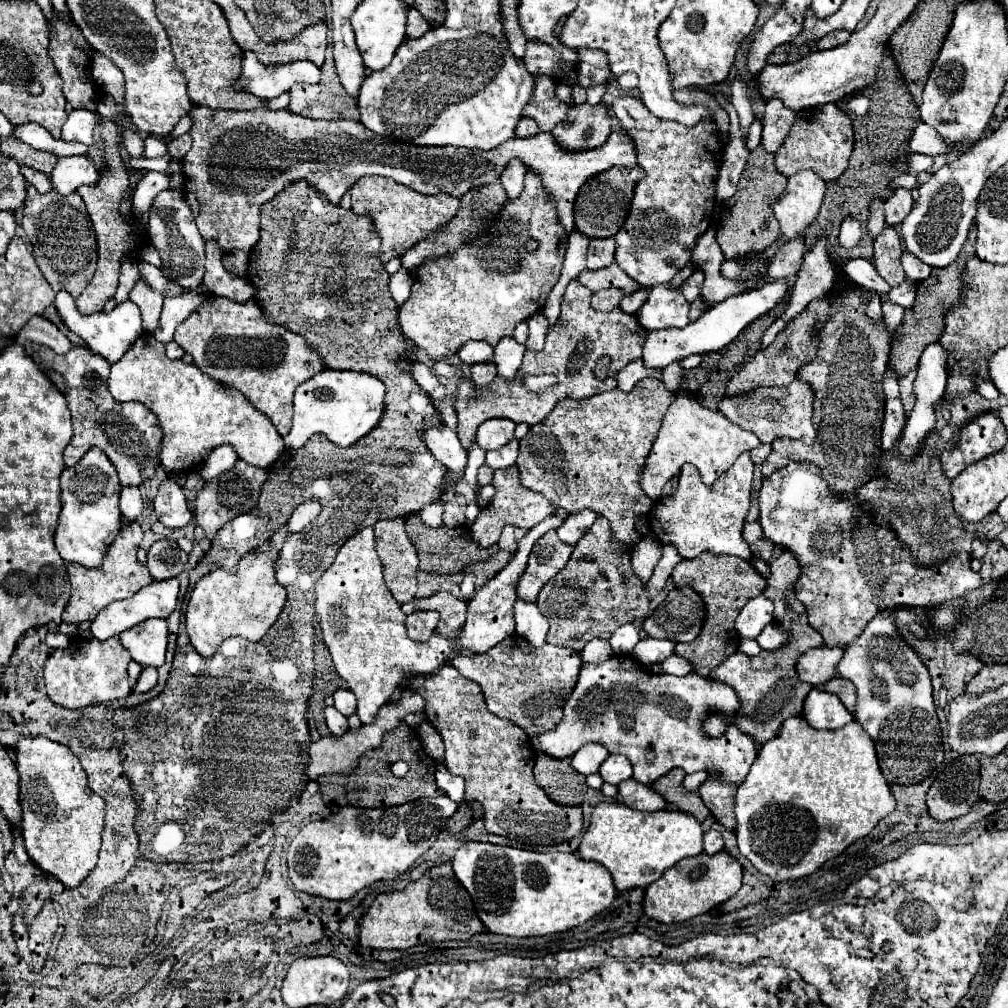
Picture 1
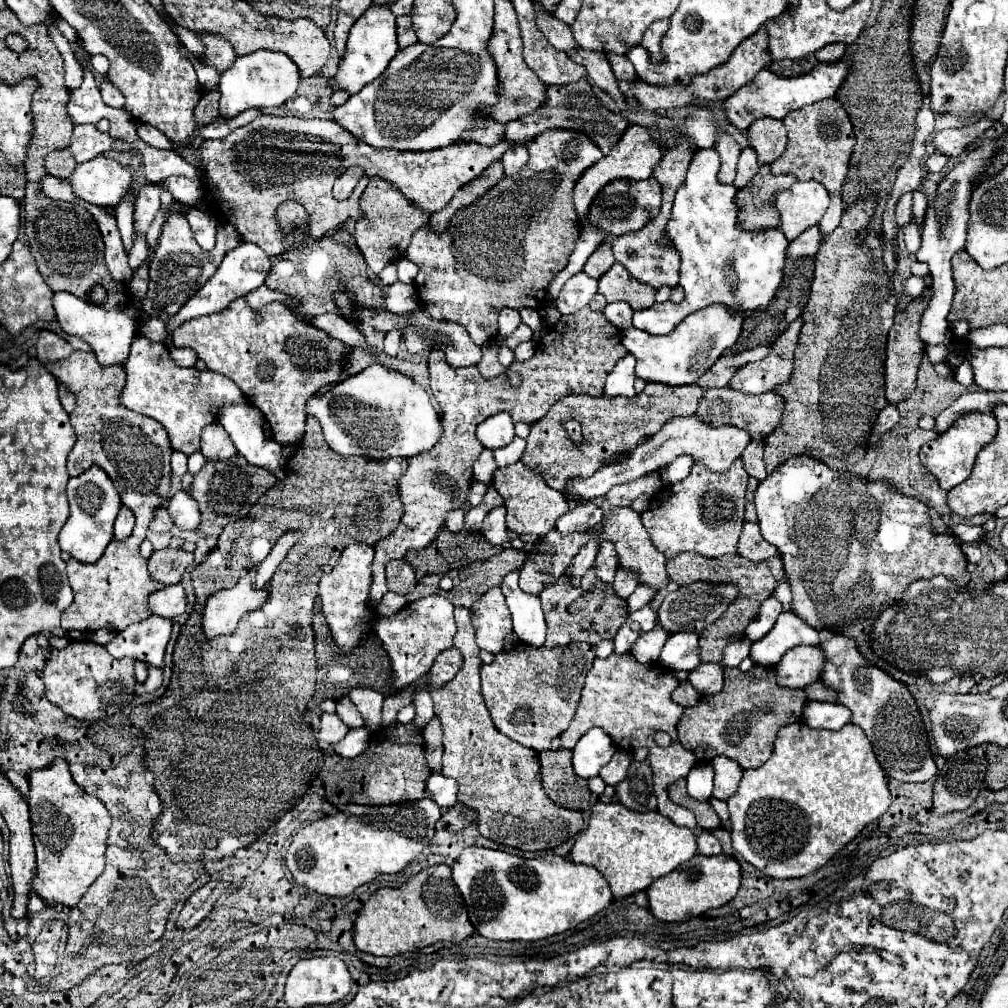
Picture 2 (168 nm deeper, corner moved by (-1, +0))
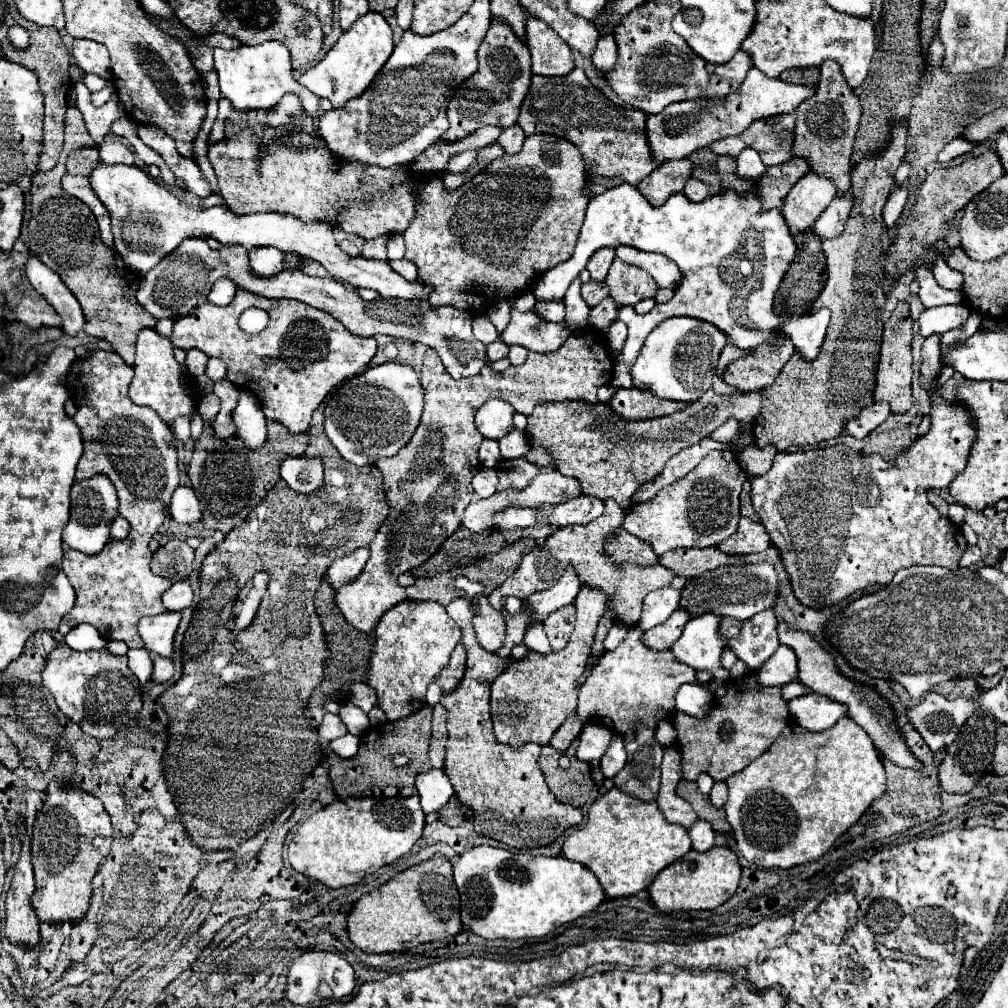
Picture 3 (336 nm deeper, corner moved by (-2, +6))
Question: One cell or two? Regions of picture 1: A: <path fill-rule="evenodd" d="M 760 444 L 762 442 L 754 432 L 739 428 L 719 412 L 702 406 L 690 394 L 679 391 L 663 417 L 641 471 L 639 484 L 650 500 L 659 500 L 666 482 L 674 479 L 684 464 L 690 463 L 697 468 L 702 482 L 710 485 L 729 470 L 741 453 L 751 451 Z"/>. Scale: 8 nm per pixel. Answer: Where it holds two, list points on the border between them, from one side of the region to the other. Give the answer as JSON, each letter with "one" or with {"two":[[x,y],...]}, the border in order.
{"A":"one"}

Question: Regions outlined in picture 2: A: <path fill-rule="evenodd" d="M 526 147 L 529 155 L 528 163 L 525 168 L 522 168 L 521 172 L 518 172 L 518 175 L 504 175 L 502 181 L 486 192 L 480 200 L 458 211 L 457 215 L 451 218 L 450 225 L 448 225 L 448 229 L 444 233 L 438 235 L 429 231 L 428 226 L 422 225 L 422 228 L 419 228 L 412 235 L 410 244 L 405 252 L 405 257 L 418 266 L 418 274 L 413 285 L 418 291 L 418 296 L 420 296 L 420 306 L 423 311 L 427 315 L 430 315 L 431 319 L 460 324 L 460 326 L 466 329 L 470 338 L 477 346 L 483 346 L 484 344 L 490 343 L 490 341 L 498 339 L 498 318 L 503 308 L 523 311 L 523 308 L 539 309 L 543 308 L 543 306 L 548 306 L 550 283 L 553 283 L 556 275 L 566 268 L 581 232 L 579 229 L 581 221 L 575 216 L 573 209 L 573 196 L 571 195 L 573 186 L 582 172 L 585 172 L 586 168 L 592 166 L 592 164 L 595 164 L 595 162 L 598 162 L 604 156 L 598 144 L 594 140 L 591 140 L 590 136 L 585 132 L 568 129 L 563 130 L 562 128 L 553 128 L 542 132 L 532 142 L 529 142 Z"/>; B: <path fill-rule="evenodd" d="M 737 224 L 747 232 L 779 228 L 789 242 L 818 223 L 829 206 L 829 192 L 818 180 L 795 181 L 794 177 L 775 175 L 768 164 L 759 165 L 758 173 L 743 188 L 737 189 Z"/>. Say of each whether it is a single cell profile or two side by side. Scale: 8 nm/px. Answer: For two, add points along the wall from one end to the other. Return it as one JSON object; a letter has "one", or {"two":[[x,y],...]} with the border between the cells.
{"A":"one","B":{"two":[[795,181],[775,197],[774,207],[778,212],[779,227]]}}

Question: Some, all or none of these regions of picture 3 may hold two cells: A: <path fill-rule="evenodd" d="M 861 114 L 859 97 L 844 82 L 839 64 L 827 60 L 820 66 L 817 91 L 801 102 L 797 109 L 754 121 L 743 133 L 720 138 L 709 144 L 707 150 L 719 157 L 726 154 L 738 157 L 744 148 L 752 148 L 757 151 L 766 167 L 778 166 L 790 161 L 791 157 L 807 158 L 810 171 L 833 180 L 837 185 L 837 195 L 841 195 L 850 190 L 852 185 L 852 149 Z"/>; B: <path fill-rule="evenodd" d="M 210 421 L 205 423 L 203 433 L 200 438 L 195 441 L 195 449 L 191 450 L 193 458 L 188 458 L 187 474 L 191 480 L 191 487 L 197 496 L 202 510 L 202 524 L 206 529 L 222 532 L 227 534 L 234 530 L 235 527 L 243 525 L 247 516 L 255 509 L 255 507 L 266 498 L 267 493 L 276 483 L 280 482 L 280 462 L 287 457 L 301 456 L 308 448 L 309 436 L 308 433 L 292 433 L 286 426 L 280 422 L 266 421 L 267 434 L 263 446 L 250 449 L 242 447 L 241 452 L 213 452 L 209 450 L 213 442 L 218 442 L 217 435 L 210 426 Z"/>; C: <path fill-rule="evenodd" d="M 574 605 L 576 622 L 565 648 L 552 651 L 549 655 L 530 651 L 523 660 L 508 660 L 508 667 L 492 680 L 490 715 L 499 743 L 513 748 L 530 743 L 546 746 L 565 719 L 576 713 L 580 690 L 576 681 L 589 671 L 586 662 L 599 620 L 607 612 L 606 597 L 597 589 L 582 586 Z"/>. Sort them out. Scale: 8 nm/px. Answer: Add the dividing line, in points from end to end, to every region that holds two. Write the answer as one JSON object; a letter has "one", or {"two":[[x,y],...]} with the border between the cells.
{"A":{"two":[[794,111],[794,141],[791,149],[793,156]]},"B":"one","C":"one"}

